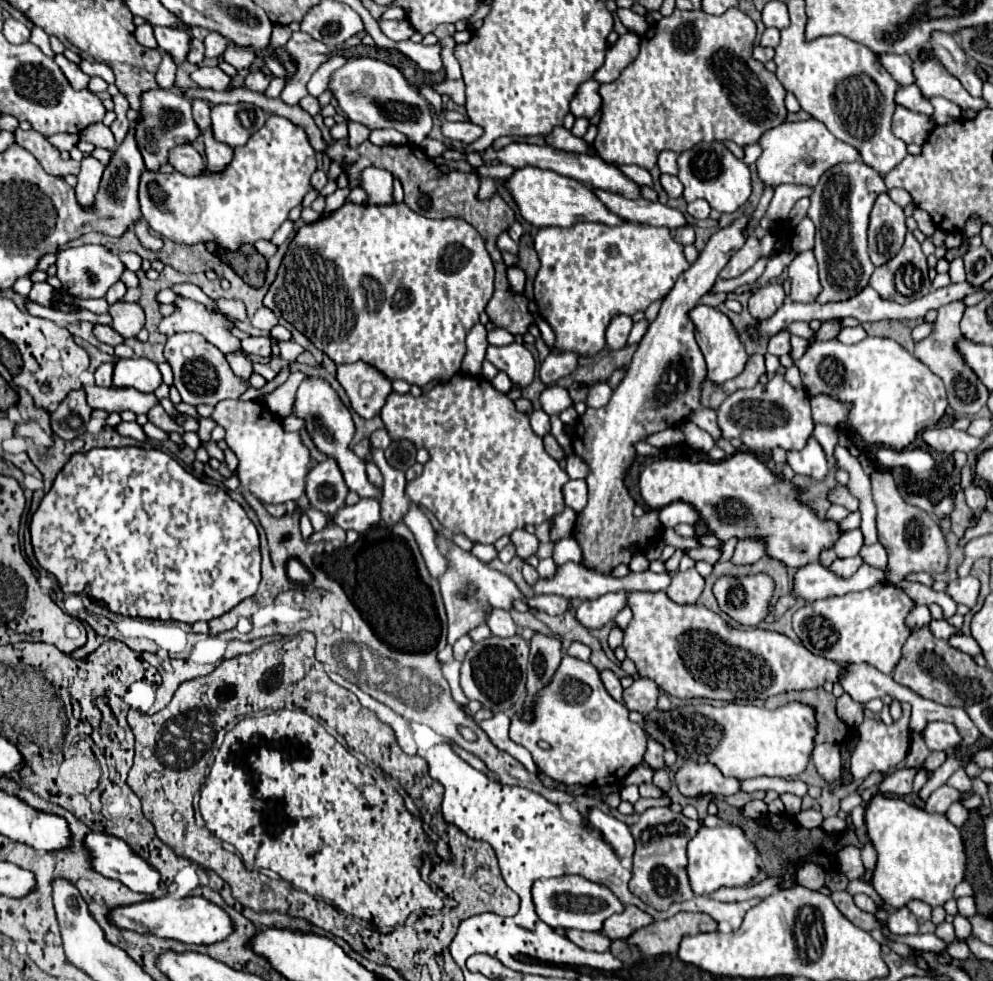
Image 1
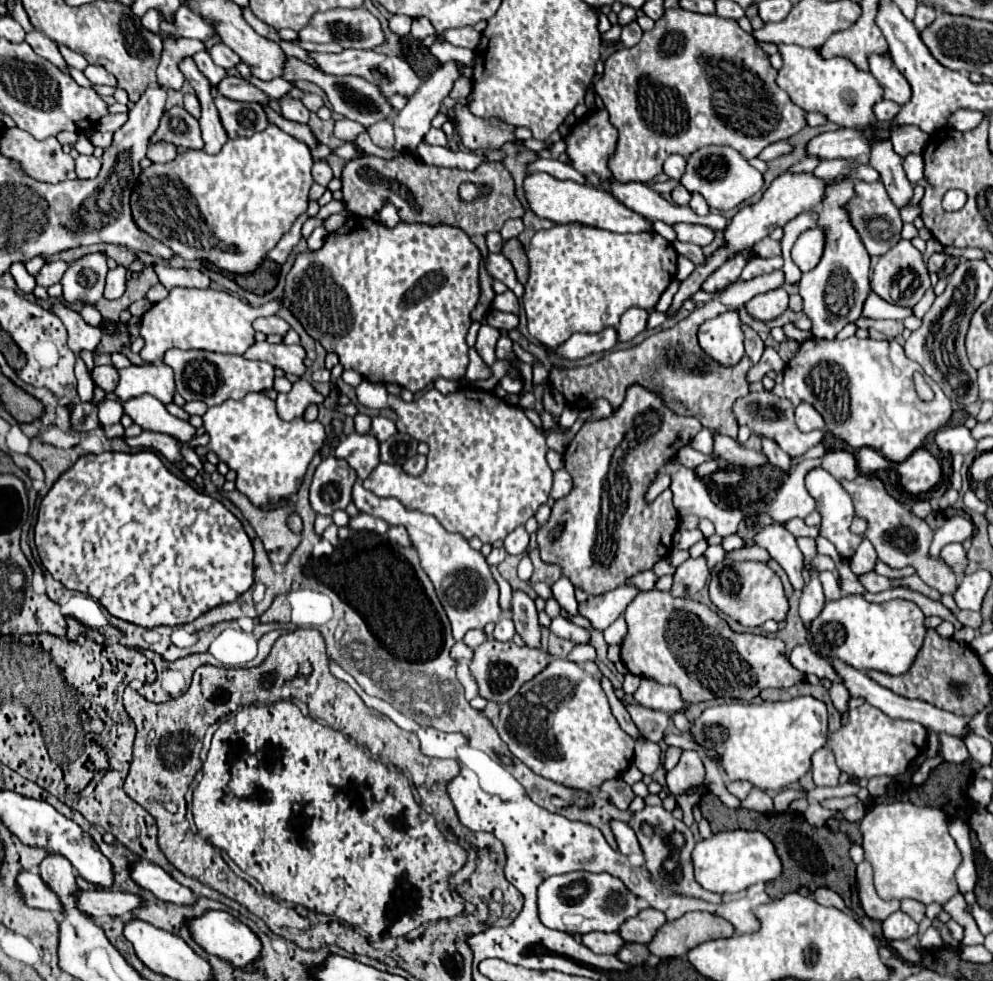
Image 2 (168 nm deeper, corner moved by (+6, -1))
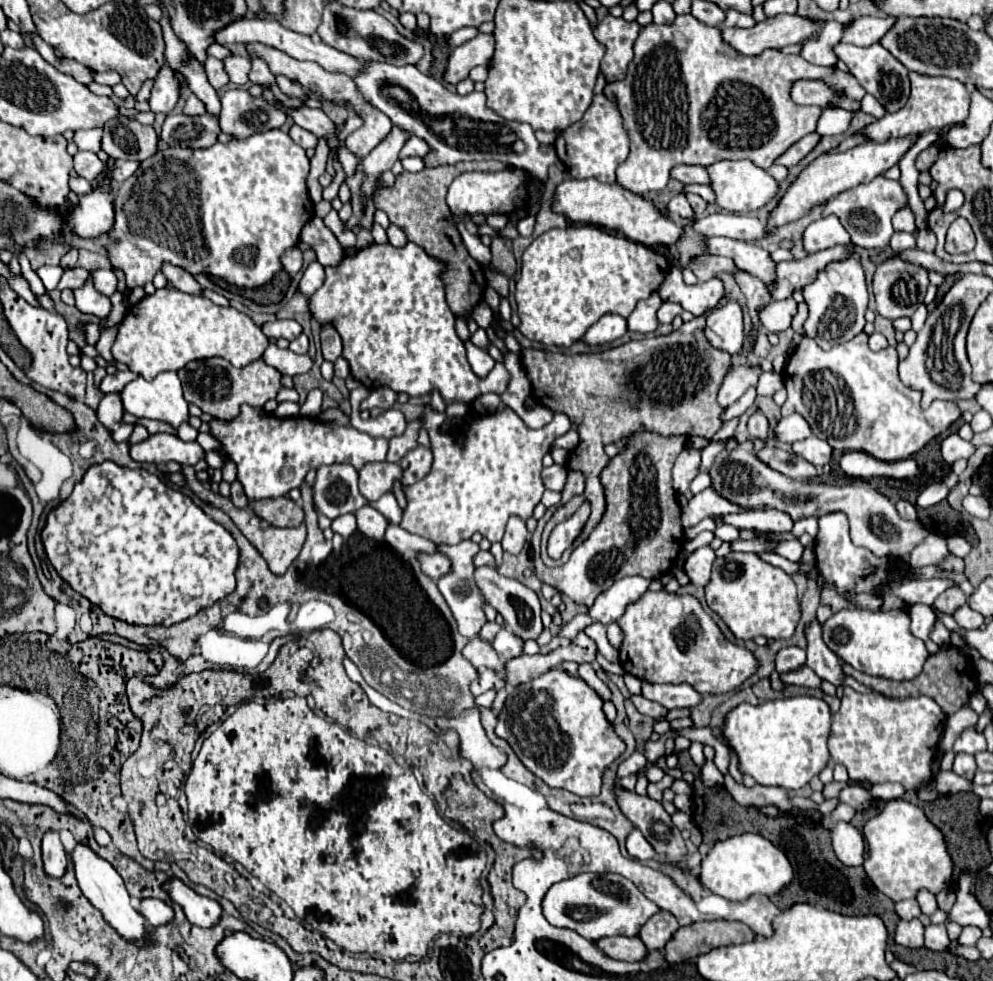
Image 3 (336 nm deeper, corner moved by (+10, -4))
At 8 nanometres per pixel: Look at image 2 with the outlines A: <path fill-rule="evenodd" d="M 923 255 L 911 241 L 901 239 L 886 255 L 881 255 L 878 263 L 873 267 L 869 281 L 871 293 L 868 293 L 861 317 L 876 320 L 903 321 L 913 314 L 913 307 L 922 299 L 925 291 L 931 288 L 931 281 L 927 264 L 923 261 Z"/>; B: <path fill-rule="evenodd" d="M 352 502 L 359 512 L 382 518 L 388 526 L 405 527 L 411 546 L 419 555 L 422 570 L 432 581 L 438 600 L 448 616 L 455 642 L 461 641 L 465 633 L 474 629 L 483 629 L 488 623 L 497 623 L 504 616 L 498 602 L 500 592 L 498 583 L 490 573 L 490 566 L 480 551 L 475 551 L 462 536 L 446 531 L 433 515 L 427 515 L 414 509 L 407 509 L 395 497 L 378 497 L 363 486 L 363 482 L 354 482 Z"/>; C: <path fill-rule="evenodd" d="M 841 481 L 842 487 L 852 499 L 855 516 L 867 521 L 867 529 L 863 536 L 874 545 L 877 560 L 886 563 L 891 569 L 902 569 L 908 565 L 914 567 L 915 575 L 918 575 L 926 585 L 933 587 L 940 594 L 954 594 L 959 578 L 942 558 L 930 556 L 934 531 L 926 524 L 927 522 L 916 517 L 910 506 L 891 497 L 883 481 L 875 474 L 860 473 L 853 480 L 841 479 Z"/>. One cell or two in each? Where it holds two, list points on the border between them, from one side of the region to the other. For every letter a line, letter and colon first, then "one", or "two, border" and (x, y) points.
A: two, border (871, 292), (887, 302), (912, 308)
B: one
C: one

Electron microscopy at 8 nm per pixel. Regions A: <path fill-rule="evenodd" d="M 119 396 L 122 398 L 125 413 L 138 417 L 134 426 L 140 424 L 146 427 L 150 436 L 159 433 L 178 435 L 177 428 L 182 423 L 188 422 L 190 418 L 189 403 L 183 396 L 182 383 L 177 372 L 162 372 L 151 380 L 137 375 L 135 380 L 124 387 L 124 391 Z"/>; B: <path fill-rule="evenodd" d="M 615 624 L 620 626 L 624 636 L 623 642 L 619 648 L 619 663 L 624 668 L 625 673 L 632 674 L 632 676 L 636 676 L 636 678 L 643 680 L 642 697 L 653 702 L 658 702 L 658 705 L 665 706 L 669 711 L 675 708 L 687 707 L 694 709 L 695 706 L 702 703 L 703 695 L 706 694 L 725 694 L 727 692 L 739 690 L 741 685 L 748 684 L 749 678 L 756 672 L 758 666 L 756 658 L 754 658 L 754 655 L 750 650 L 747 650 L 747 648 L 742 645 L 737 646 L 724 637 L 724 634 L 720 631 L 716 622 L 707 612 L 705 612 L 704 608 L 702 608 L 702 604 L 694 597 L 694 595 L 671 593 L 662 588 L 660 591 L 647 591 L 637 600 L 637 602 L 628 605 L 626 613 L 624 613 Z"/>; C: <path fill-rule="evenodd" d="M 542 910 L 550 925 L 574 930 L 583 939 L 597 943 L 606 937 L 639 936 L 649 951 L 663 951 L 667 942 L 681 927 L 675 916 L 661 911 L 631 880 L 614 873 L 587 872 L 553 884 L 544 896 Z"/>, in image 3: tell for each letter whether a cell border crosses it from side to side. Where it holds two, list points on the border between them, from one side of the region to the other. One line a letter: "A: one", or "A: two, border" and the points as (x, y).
A: two, border (138, 418), (162, 419), (176, 429)
B: two, border (643, 681), (650, 681), (652, 683), (686, 681), (702, 695)
C: two, border (660, 911), (654, 913), (641, 926), (639, 935)

